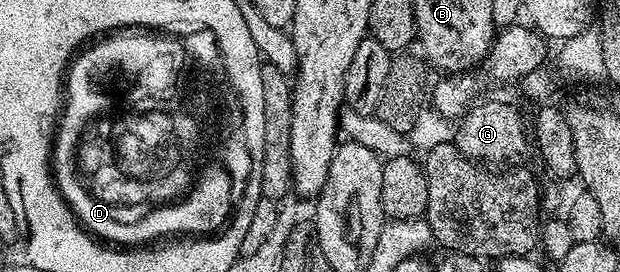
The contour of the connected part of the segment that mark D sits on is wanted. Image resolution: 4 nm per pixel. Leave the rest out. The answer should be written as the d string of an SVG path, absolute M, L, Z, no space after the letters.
M120 21L120 25L100 25L100 29L92 29L92 33L84 33L72 49L68 49L68 57L64 57L64 65L60 65L60 77L56 77L56 113L52 113L52 129L48 129L48 181L52 181L52 189L56 189L56 197L60 197L60 205L68 209L68 217L76 221L76 229L96 245L96 249L104 249L104 253L160 253L160 249L176 249L176 245L204 245L204 241L220 241L228 229L232 229L232 221L239 220L240 200L244 197L244 188L248 181L256 177L252 170L253 150L246 143L246 135L242 131L242 115L244 114L244 97L240 97L240 89L236 89L236 81L232 81L232 73L228 73L228 57L224 57L224 45L218 45L220 37L216 37L216 29L208 29L208 25L152 25L152 21Z

